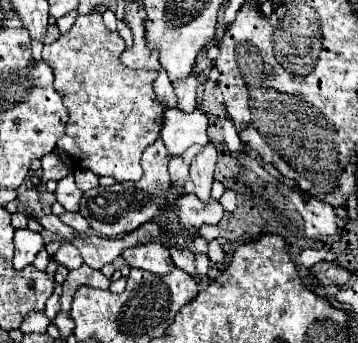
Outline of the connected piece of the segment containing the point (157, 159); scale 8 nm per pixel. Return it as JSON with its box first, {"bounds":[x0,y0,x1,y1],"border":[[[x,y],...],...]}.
{"bounds":[80,138,170,238],"border":[[[158,138],[142,154],[144,176],[140,180],[120,182],[120,184],[114,184],[108,188],[98,186],[98,188],[84,192],[82,200],[80,200],[80,214],[88,220],[94,234],[106,236],[106,238],[120,238],[120,236],[136,230],[144,222],[152,220],[158,214],[158,210],[164,206],[166,190],[170,188],[168,162],[170,162],[170,154],[164,148],[164,142],[160,142],[160,138]]]}

